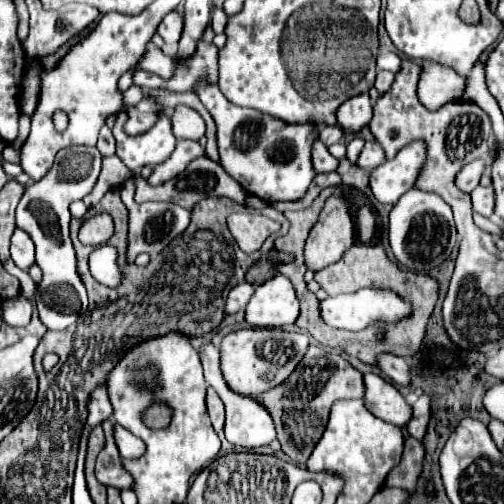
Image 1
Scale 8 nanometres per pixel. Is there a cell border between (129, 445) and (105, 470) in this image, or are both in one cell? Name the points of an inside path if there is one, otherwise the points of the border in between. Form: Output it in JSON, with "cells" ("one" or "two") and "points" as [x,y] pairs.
{"cells":"two","points":[[113,420],[113,435],[115,436],[115,443],[118,447],[121,459]]}

